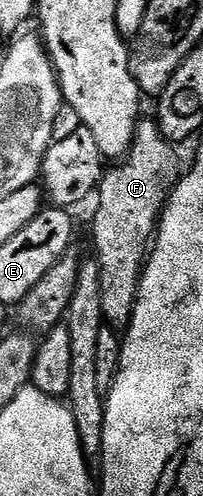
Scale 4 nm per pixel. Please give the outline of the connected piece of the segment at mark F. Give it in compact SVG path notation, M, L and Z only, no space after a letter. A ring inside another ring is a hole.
M139 118L138 132L134 134L134 146L126 154L125 159L105 172L97 191L100 193L100 209L92 224L94 230L94 247L98 268L100 269L100 297L104 304L104 317L106 326L115 329L129 327L134 316L134 306L138 300L138 286L142 280L142 269L146 266L146 260L152 250L152 244L156 238L158 220L166 203L170 200L170 194L174 192L174 186L178 184L180 170L178 171L178 155L175 144L168 142L157 122L153 118Z

